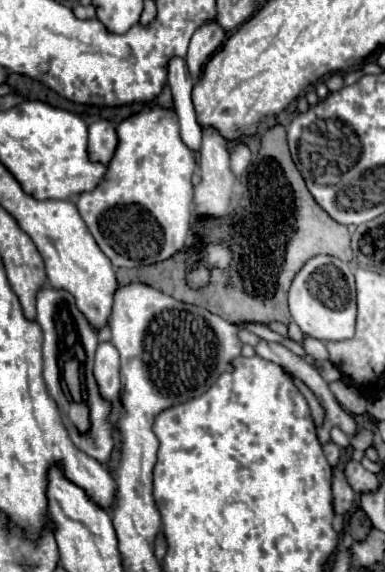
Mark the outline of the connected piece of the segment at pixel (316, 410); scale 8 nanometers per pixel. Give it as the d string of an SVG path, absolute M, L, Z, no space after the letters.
M291 377L291 379L293 379L293 383L299 387L299 391L303 393L303 397L307 399L307 403L309 403L309 407L311 407L311 415L313 415L315 425L321 427L321 423L323 423L323 407L319 405L319 401L315 399L315 395L311 393L311 389L309 389L303 381L299 381L299 379L295 379L295 377Z

